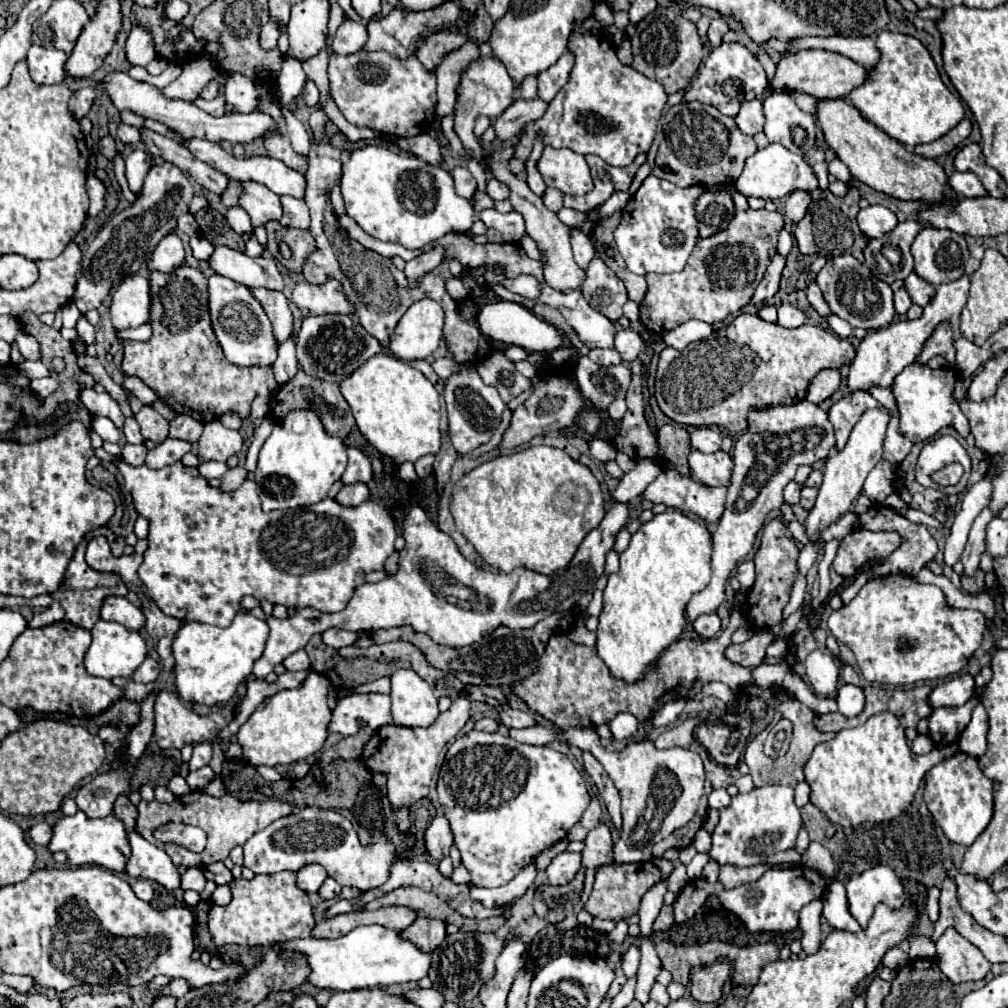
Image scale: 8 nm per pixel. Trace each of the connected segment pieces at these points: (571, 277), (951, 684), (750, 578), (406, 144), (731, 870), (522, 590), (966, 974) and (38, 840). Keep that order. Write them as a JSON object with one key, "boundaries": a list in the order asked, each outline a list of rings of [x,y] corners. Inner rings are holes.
{"boundaries":[[[[502,145],[498,149],[494,149],[492,153],[486,155],[486,167],[490,169],[490,175],[498,181],[502,181],[504,185],[508,185],[510,189],[510,203],[514,207],[514,211],[518,211],[524,221],[526,221],[526,235],[530,235],[536,243],[538,243],[538,249],[542,253],[542,261],[544,261],[544,279],[550,287],[558,289],[558,291],[570,291],[570,289],[578,289],[584,281],[584,271],[576,265],[574,261],[574,255],[572,255],[572,247],[570,247],[570,233],[572,233],[572,227],[564,225],[556,213],[548,211],[542,203],[542,199],[538,195],[534,195],[530,191],[530,187],[520,181],[516,175],[510,173],[510,159],[514,157],[514,145]]],[[[970,673],[956,675],[946,683],[938,685],[930,693],[930,705],[936,707],[958,707],[974,697],[974,677]]],[[[744,561],[744,563],[738,565],[736,579],[740,581],[742,591],[748,591],[750,585],[754,585],[754,577],[756,577],[756,569],[754,569],[754,563],[752,561]]],[[[420,133],[418,137],[410,137],[410,139],[398,139],[398,147],[410,155],[424,159],[430,165],[440,165],[444,161],[438,139],[434,139],[428,133]]],[[[724,865],[724,867],[720,869],[718,881],[720,881],[726,889],[732,889],[732,887],[738,887],[738,885],[742,885],[742,883],[756,881],[758,877],[762,877],[762,873],[764,873],[766,869],[768,869],[766,865],[752,865],[752,867]]],[[[612,503],[602,523],[586,535],[574,559],[566,569],[556,575],[540,575],[526,567],[516,567],[512,573],[486,573],[460,555],[454,539],[440,531],[422,507],[412,507],[402,525],[406,539],[400,551],[398,571],[378,583],[362,583],[354,591],[350,603],[338,613],[320,613],[318,609],[298,609],[290,619],[268,617],[270,637],[262,657],[254,663],[252,675],[264,679],[274,665],[282,663],[290,653],[304,649],[314,633],[324,633],[330,627],[346,631],[376,631],[412,625],[418,633],[428,633],[436,643],[450,647],[464,647],[476,643],[480,637],[490,635],[496,627],[506,625],[512,629],[528,629],[550,613],[566,611],[578,603],[584,593],[592,593],[598,577],[604,571],[604,557],[616,541],[616,533],[628,521],[628,507]],[[456,585],[462,585],[462,597],[456,597]],[[464,587],[470,589],[470,599],[464,597]]],[[[952,927],[936,941],[936,961],[942,973],[954,983],[984,979],[992,967],[980,949]]],[[[42,821],[42,823],[36,823],[30,831],[28,831],[30,839],[36,843],[36,845],[48,845],[50,843],[50,837],[52,837],[52,825]]]]}

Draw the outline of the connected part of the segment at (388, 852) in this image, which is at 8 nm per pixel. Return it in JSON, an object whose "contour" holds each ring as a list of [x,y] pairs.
{"contour":[[[304,807],[288,817],[282,817],[244,843],[244,867],[252,869],[256,875],[278,873],[286,869],[298,871],[306,863],[320,863],[342,887],[354,887],[362,893],[376,889],[386,881],[394,857],[394,843],[388,841],[380,830],[374,830],[370,843],[362,845],[356,839],[356,831],[348,819],[344,819],[340,813],[334,813],[332,809],[320,807]]]}

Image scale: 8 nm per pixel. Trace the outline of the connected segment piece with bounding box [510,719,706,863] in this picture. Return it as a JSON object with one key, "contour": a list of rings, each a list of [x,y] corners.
{"contour":[[[652,719],[642,721],[644,737],[638,743],[628,743],[622,751],[606,751],[600,745],[600,737],[594,728],[570,727],[570,729],[548,729],[534,725],[523,729],[510,729],[510,737],[528,743],[544,746],[554,741],[566,745],[576,745],[584,751],[590,751],[606,769],[610,779],[622,797],[622,829],[620,839],[614,843],[614,863],[642,863],[652,859],[652,845],[668,837],[674,829],[684,827],[698,809],[700,797],[704,795],[706,771],[698,753],[682,747],[660,751],[652,741]]]}

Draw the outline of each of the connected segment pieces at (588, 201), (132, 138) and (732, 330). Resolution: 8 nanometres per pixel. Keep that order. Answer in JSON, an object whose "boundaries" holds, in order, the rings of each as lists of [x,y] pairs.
{"boundaries":[[[[640,153],[632,165],[624,167],[624,169],[614,169],[610,165],[606,165],[600,157],[596,155],[586,155],[586,163],[590,167],[592,173],[592,181],[594,181],[594,189],[590,193],[586,193],[584,197],[574,197],[574,195],[566,195],[564,197],[564,207],[588,213],[596,207],[600,207],[616,189],[620,191],[628,191],[632,177],[636,175],[638,167],[646,161],[646,155]]],[[[120,123],[120,125],[118,125],[118,139],[120,139],[122,143],[126,143],[126,145],[136,145],[136,143],[140,143],[140,139],[142,139],[140,131],[142,131],[140,127],[132,127],[132,125]]],[[[742,313],[728,327],[714,331],[708,341],[690,343],[684,351],[666,347],[656,371],[656,401],[666,417],[680,425],[724,425],[730,433],[746,431],[750,409],[794,405],[804,399],[810,381],[822,369],[840,369],[854,359],[854,345],[822,327],[802,325],[784,329]]]]}

